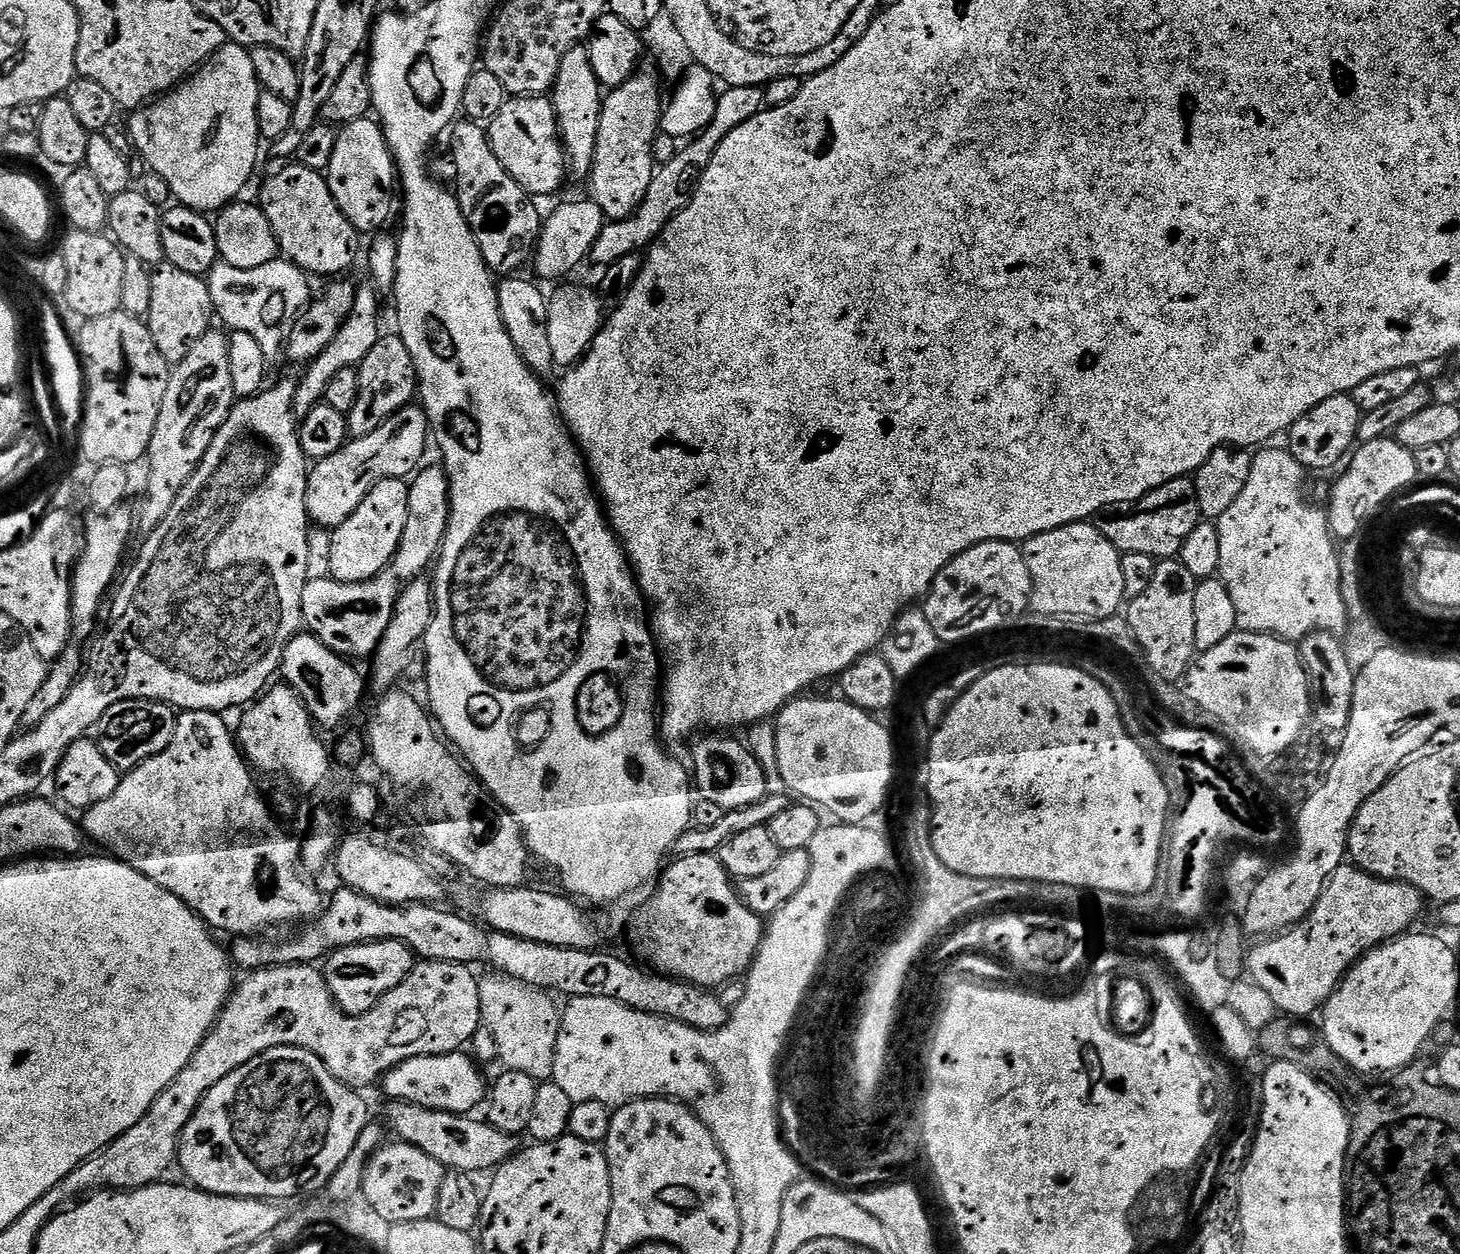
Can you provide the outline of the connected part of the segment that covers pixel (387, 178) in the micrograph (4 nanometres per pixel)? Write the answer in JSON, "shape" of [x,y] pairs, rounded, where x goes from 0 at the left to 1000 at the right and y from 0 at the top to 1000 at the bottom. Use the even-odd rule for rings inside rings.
{"shape":[[[257,95],[243,96],[232,103],[232,114],[229,116],[229,124],[226,126],[223,143],[226,148],[226,155],[229,155],[229,161],[232,161],[234,171],[237,171],[238,176],[244,181],[245,186],[257,187],[265,179],[263,178],[268,172],[268,152],[271,150],[272,152],[273,138],[266,111],[263,108],[263,103]]]}

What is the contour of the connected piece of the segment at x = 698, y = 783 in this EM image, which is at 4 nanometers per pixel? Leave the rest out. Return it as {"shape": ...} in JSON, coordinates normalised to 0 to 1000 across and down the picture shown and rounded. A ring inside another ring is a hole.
{"shape":[[[485,585],[477,593],[474,600],[475,628],[479,637],[492,640],[497,646],[502,648],[508,643],[514,643],[527,634],[523,612],[518,607],[512,593],[501,590],[499,585]],[[477,612],[477,616],[476,612]]]}

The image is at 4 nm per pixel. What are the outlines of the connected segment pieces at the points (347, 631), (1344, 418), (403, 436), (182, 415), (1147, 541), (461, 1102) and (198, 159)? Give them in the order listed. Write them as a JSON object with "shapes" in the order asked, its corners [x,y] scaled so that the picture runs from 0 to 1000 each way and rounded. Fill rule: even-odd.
{"shapes":[[[[288,372],[282,382],[279,390],[278,420],[275,432],[270,445],[255,463],[249,466],[232,466],[231,463],[212,462],[207,470],[208,497],[210,503],[217,507],[226,518],[232,523],[254,524],[262,512],[264,499],[271,488],[271,481],[277,468],[283,460],[287,460],[292,451],[297,449],[304,433],[307,421],[309,402],[308,400],[308,383],[303,372]]],[[[916,314],[914,317],[908,317],[908,321],[903,321],[900,327],[892,330],[892,333],[889,333],[889,337],[886,337],[886,340],[882,341],[882,361],[894,375],[899,376],[899,373],[901,376],[907,376],[909,373],[914,372],[918,366],[920,368],[929,356],[929,347],[932,331],[930,324],[927,324],[927,317],[925,314]]],[[[282,321],[275,327],[273,327],[256,346],[251,346],[251,349],[245,351],[239,350],[238,354],[232,359],[232,362],[226,362],[226,365],[221,365],[213,371],[210,388],[210,404],[211,404],[211,414],[214,419],[220,418],[223,423],[231,421],[234,416],[237,416],[238,411],[244,406],[251,397],[251,394],[259,384],[262,383],[277,383],[282,380],[286,376],[288,366],[290,364],[290,356],[295,354],[295,339],[293,332],[290,325]]],[[[143,263],[133,273],[130,282],[117,294],[114,314],[111,317],[111,327],[108,327],[108,337],[103,349],[100,364],[101,387],[99,389],[99,400],[95,408],[95,421],[97,425],[105,424],[116,410],[116,404],[125,394],[127,384],[134,377],[134,371],[138,368],[147,346],[155,337],[159,323],[163,317],[160,311],[160,301],[158,301],[157,266]]],[[[808,380],[793,388],[776,402],[764,402],[751,408],[751,421],[767,441],[788,442],[793,448],[808,444],[810,432],[815,429],[815,423],[823,417],[818,382]]],[[[317,838],[305,842],[284,842],[263,857],[262,868],[266,878],[277,877],[286,882],[292,882],[298,887],[325,888],[325,884],[332,880],[333,861],[329,849]]],[[[154,33],[132,60],[112,78],[91,89],[90,108],[99,128],[115,146],[123,162],[134,169],[147,171],[160,162],[170,147],[175,127],[178,124],[179,109],[177,104],[178,63],[174,56],[173,42],[166,35]]]]}

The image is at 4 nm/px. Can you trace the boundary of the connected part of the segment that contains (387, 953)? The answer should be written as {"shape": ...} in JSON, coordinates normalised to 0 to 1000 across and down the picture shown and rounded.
{"shape":[[[257,750],[253,753],[232,756],[224,763],[221,774],[223,786],[226,786],[226,793],[230,795],[232,803],[238,810],[247,810],[253,806],[262,795],[267,793],[267,789],[272,788],[286,768],[286,763],[275,751]]]}

